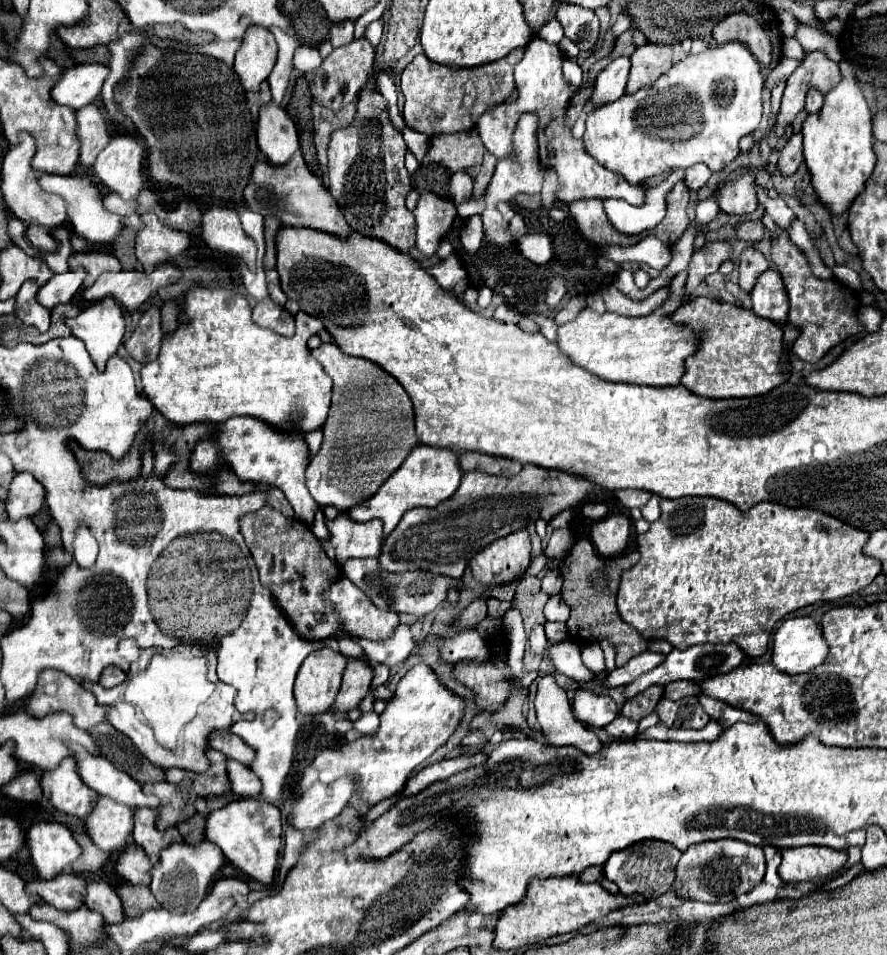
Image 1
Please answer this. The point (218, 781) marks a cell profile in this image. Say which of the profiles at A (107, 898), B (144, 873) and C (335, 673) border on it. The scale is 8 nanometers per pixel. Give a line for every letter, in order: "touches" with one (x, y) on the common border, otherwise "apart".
A: apart
B: apart
C: apart

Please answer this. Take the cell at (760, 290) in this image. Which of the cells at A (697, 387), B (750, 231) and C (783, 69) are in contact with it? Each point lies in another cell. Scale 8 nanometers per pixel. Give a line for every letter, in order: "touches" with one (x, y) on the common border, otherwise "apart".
A: touches (765, 318)
B: apart
C: apart

